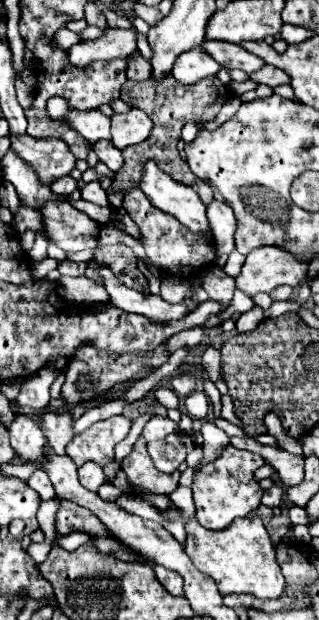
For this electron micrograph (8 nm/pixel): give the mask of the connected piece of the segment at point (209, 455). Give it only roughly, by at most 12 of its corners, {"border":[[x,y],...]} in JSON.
{"border":[[204,421],[204,457],[194,467],[200,471],[230,445],[228,435]]}

